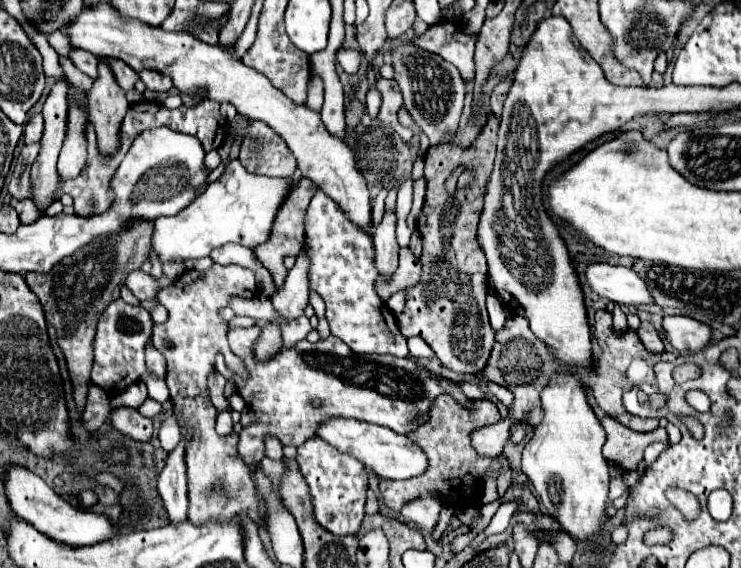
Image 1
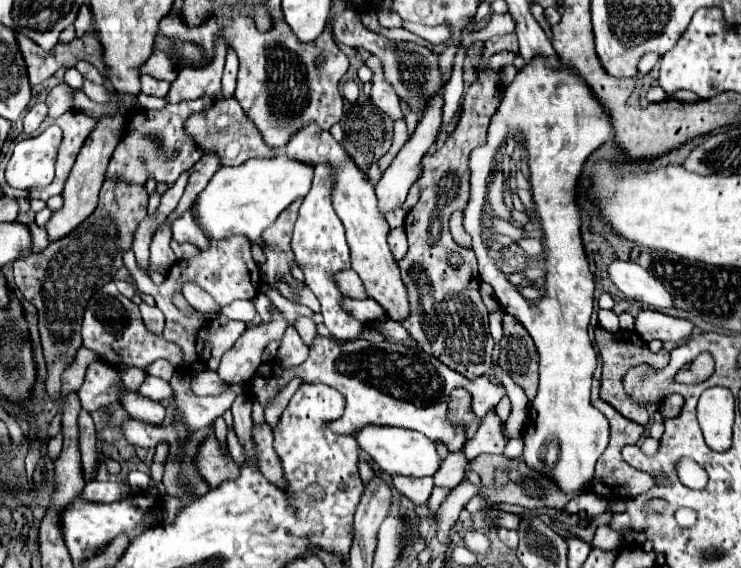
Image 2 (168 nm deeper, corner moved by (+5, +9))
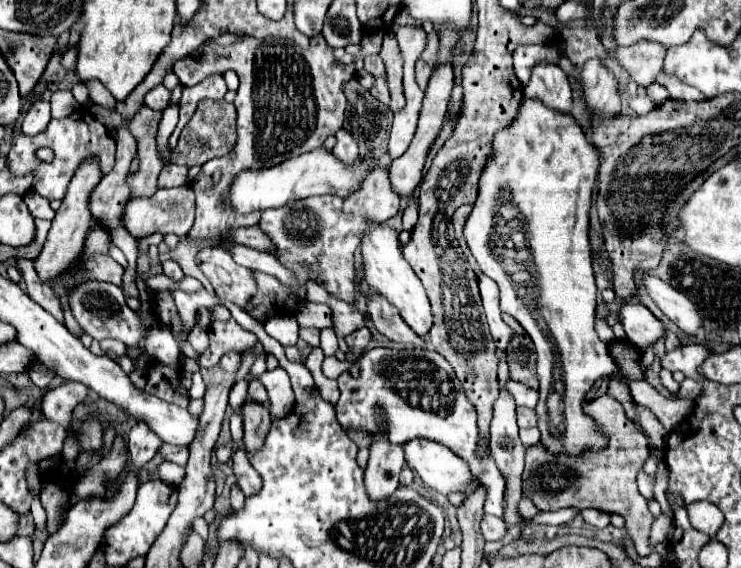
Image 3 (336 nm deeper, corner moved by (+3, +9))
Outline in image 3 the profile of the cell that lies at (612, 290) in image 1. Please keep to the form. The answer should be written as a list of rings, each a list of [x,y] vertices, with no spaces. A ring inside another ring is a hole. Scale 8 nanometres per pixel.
[[[649,273],[641,275],[641,285],[647,291],[647,295],[655,301],[655,305],[689,335],[699,335],[701,331],[701,317],[697,313],[697,307],[677,289],[673,289],[669,283],[661,281],[659,277],[653,277]]]

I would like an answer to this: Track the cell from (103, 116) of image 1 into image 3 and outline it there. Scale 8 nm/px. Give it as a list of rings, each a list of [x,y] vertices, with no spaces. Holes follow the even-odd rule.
[[[87,157],[75,171],[75,177],[69,183],[69,189],[65,193],[65,199],[61,203],[61,207],[55,213],[53,225],[47,233],[45,245],[39,253],[39,257],[35,259],[35,269],[39,273],[41,281],[51,281],[53,277],[61,275],[63,271],[67,271],[67,265],[71,265],[71,261],[75,261],[75,257],[81,257],[79,249],[83,249],[83,237],[87,235],[87,229],[91,227],[93,215],[89,209],[89,201],[91,201],[91,193],[95,189],[95,185],[99,185],[103,177],[103,171],[99,167],[99,159],[97,157]]]

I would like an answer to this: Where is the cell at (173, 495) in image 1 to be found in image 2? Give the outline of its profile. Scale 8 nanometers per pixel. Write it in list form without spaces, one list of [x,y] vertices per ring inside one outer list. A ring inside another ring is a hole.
[[[175,371],[171,377],[171,387],[175,389],[175,419],[183,421],[191,433],[207,427],[217,417],[221,417],[233,403],[233,399],[239,393],[245,393],[247,381],[241,381],[237,385],[229,385],[229,389],[217,397],[195,397],[189,389],[191,375],[183,371]]]

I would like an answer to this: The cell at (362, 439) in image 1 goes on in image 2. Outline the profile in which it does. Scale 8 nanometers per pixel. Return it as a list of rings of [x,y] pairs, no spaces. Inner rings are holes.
[[[365,427],[355,435],[359,447],[371,455],[371,459],[389,475],[413,475],[413,477],[433,477],[441,467],[441,455],[435,443],[423,433],[397,429],[397,427]]]

